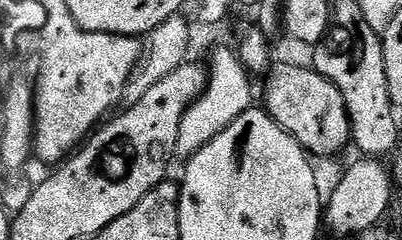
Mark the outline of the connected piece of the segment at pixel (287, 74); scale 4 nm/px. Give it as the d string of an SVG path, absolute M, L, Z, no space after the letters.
M279 64L266 73L267 104L265 110L279 123L303 151L312 157L338 157L346 144L352 143L351 123L347 117L345 98L333 81L326 80L314 67Z

